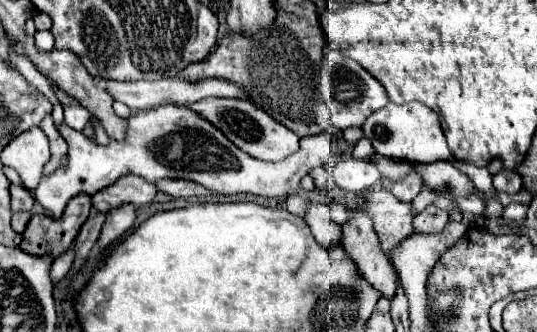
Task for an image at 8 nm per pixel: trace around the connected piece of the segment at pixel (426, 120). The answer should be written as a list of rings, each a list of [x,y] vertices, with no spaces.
[[[408,102],[408,104],[388,104],[382,110],[376,110],[366,124],[362,126],[366,138],[372,142],[376,152],[380,156],[388,158],[410,158],[416,162],[438,162],[438,160],[454,160],[454,154],[450,154],[446,146],[446,138],[440,128],[440,118],[434,110],[428,106],[422,106],[422,102]]]

